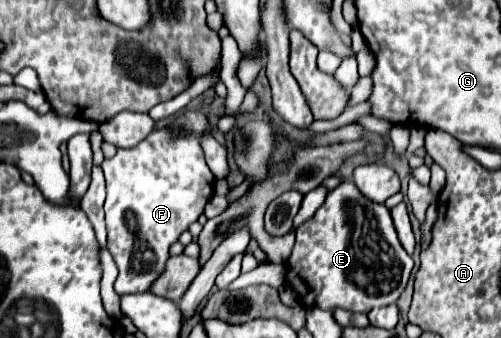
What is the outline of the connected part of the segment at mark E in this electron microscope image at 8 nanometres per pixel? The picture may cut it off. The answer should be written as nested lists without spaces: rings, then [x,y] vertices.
[[[344,181],[328,193],[328,199],[314,213],[314,217],[296,229],[296,243],[286,267],[286,283],[292,287],[304,307],[318,307],[322,311],[346,309],[350,313],[370,313],[374,307],[386,307],[398,301],[408,285],[414,261],[404,251],[404,247],[400,247],[386,205],[364,199],[352,181]]]

